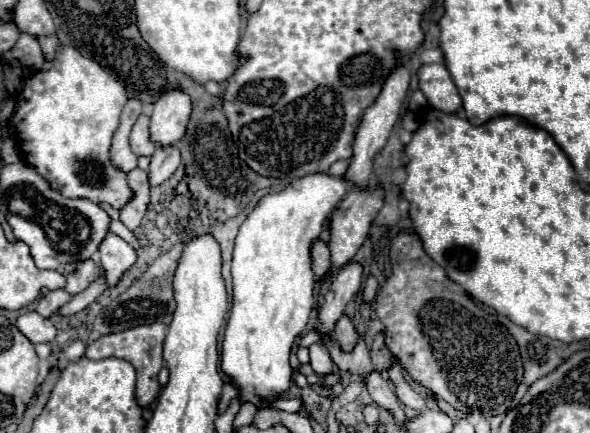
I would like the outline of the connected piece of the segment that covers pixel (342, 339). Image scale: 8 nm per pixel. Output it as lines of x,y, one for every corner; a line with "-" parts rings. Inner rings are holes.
342,316
340,322
336,324
334,336
336,336
338,346
340,346
344,352
352,352
354,346
356,346
356,342
358,342
356,328
354,328
354,324
350,322
350,318
346,318
346,316

